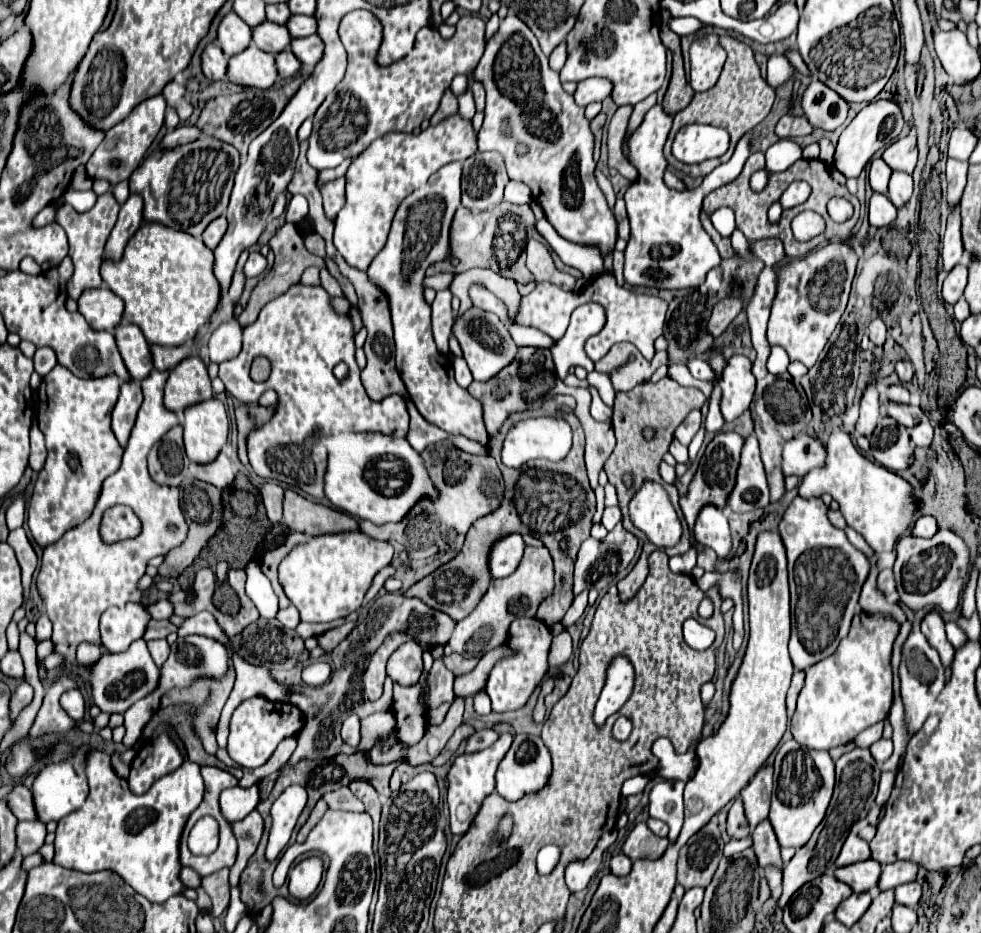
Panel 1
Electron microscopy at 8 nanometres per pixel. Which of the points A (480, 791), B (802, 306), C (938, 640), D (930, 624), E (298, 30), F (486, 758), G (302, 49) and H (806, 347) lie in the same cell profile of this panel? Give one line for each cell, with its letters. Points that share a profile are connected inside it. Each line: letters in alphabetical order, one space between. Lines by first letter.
A F
B H
C D
E
G

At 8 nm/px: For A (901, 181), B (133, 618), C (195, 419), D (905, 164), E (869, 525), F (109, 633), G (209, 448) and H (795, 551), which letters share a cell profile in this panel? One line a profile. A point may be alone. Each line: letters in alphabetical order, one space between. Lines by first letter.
A
B F
C G
D
E
H

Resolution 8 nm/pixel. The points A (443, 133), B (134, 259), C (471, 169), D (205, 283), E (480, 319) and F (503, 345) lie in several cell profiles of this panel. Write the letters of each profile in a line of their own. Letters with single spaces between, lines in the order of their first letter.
A
B D
C
E F

